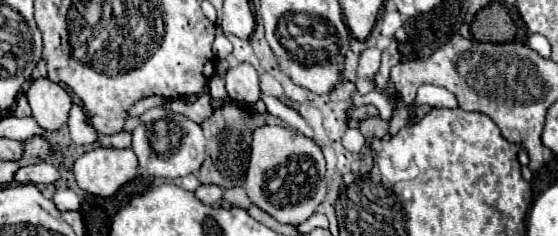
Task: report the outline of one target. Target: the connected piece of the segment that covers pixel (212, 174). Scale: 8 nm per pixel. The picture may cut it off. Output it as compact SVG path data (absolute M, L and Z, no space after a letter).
M231 103L213 111L213 115L201 123L203 133L207 137L207 157L205 157L205 163L201 165L199 173L197 173L199 183L203 183L203 185L213 183L213 185L219 185L223 189L243 185L245 171L249 165L252 133L256 128L263 125L283 125L283 121L269 113L261 114L251 110L248 112L241 111Z

